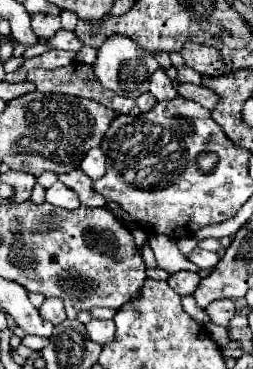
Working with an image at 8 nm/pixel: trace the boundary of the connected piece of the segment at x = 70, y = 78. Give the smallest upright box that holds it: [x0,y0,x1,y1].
[28,60,116,109]

